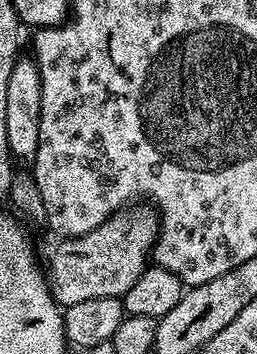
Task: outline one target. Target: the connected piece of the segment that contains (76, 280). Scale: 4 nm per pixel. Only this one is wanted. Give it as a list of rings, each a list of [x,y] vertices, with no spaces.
[[[132,202],[109,220],[81,236],[64,238],[46,263],[46,279],[56,303],[68,308],[90,298],[123,298],[149,267],[156,239],[160,236],[160,214],[148,202]]]

